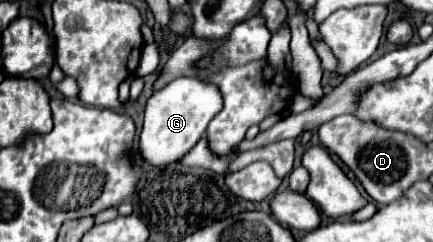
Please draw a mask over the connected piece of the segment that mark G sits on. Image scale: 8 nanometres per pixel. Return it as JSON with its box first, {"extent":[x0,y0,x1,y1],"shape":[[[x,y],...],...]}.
{"extent":[138,78,222,166],"shape":[[[178,78],[154,92],[146,104],[144,128],[138,138],[138,154],[150,166],[166,166],[184,158],[206,132],[210,120],[222,110],[222,96],[214,86],[206,86],[196,78]]]}

